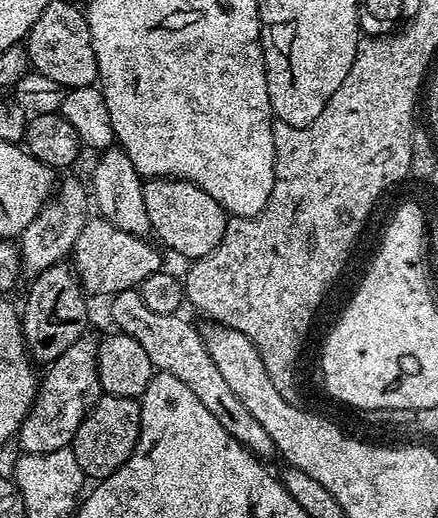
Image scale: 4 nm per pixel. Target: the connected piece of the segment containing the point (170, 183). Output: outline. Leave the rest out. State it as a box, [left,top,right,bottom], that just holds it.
[142,177,228,259]

